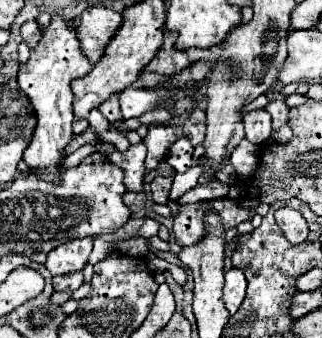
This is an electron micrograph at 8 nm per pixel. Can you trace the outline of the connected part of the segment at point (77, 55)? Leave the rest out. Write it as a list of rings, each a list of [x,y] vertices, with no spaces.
[[[57,17],[51,19],[49,27],[43,31],[41,41],[31,49],[29,61],[19,69],[17,85],[29,97],[37,117],[33,139],[29,147],[25,149],[23,159],[31,171],[41,171],[45,179],[53,179],[53,175],[57,175],[61,159],[63,159],[63,147],[73,137],[73,131],[71,131],[73,93],[69,85],[73,79],[87,75],[91,69],[93,65],[83,57],[73,25]]]

